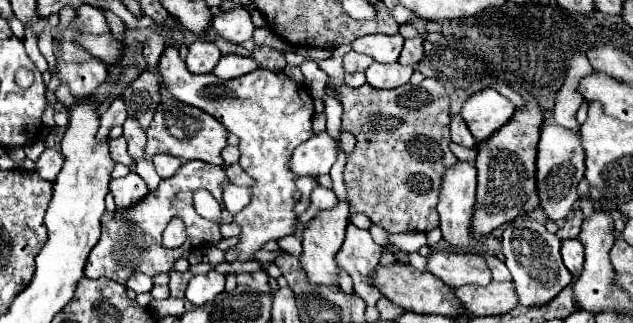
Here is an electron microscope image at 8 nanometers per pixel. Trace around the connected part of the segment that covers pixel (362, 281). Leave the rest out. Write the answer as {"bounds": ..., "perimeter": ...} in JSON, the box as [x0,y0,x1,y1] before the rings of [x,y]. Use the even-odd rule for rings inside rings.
{"bounds":[337,223,383,305],"perimeter":[[[349,223],[345,243],[337,253],[337,263],[351,275],[355,293],[367,305],[375,305],[381,297],[381,291],[373,285],[373,273],[377,269],[381,253],[383,247],[373,241],[369,231],[357,229]]]}

